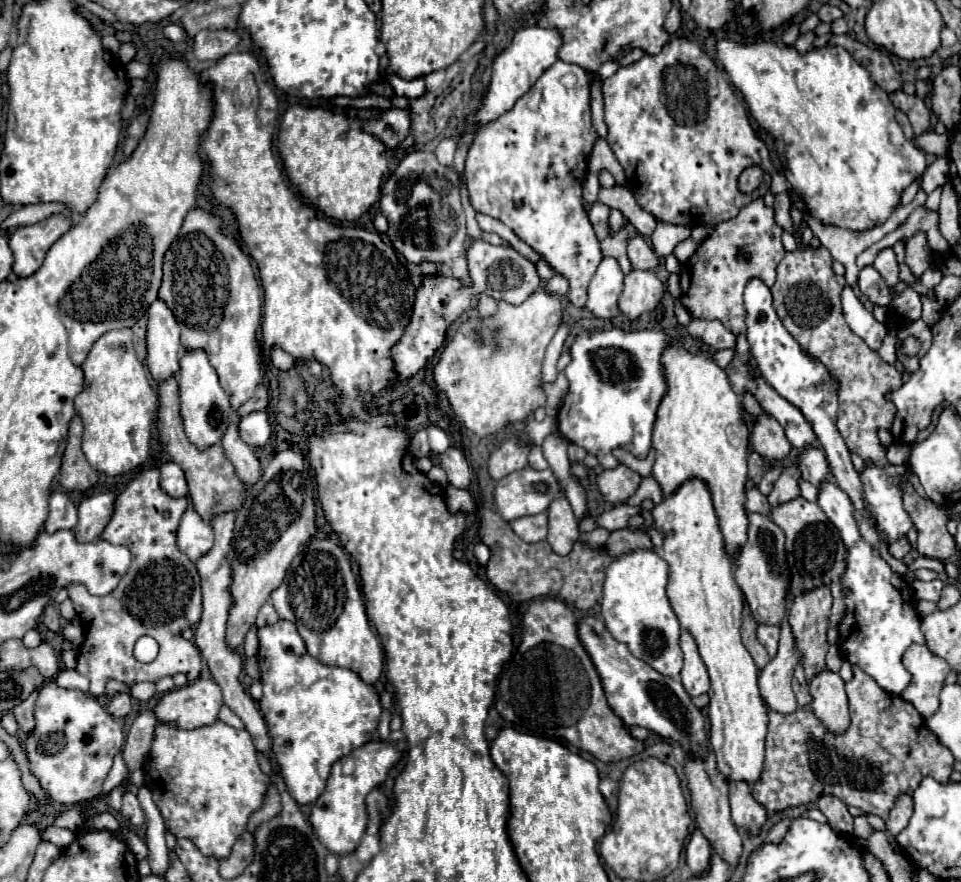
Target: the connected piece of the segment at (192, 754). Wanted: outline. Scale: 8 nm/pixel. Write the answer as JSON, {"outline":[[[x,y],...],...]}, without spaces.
{"outline":[[[225,722],[201,726],[195,730],[177,730],[173,726],[157,724],[153,732],[153,744],[145,762],[145,786],[153,792],[157,806],[167,820],[169,830],[179,838],[189,838],[205,856],[225,858],[231,852],[237,836],[245,832],[245,824],[251,812],[261,806],[263,794],[271,784],[271,778],[259,770],[257,752],[247,730],[237,730]]]}

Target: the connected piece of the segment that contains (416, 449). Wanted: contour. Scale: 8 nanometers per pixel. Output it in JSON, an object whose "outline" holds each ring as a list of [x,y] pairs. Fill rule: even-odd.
{"outline":[[[419,430],[419,432],[411,438],[409,450],[413,452],[415,460],[419,460],[419,458],[423,458],[423,456],[429,456],[429,440],[427,440],[427,432],[425,432],[425,430]]]}

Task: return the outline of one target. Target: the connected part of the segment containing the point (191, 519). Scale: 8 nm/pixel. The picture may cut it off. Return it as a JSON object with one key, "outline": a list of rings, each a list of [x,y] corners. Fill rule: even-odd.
{"outline":[[[187,508],[179,522],[177,546],[193,562],[213,546],[213,528],[193,508]]]}

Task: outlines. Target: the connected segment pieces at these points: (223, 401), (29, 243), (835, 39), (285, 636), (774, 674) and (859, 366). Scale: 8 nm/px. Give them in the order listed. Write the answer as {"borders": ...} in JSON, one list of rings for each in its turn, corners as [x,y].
{"borders":[[[[185,350],[185,354],[181,356],[179,400],[181,400],[181,418],[183,418],[187,438],[199,450],[207,450],[207,448],[215,446],[223,438],[223,434],[225,434],[225,430],[229,426],[231,406],[229,406],[227,394],[219,386],[217,372],[209,364],[207,354],[201,352],[201,350]]],[[[57,214],[39,224],[13,230],[13,234],[9,236],[9,246],[11,246],[13,258],[15,258],[13,272],[17,276],[33,276],[39,270],[39,266],[43,264],[47,250],[69,228],[71,228],[71,216]]],[[[831,34],[829,38],[829,46],[841,46],[845,48],[865,70],[869,70],[869,74],[873,76],[875,84],[885,88],[885,92],[897,92],[903,86],[903,80],[899,76],[899,72],[893,68],[889,56],[879,50],[879,48],[867,48],[865,44],[853,40],[851,36],[843,34],[843,36],[835,36]]],[[[289,620],[257,628],[263,698],[259,710],[273,740],[273,756],[297,804],[311,804],[325,790],[333,764],[375,738],[381,716],[379,694],[355,672],[313,660]]],[[[787,622],[781,624],[781,638],[777,656],[763,668],[759,676],[759,692],[765,706],[779,714],[793,714],[797,710],[795,696],[791,690],[793,666],[799,662],[793,634]]],[[[799,248],[787,252],[777,266],[777,280],[771,286],[773,308],[785,322],[795,340],[811,350],[839,380],[839,412],[837,428],[849,450],[857,452],[863,460],[885,460],[885,450],[877,438],[879,428],[889,428],[893,422],[893,406],[883,398],[885,392],[901,386],[901,372],[883,362],[859,336],[855,336],[841,312],[841,288],[845,286],[831,270],[831,254],[825,248]]]]}

